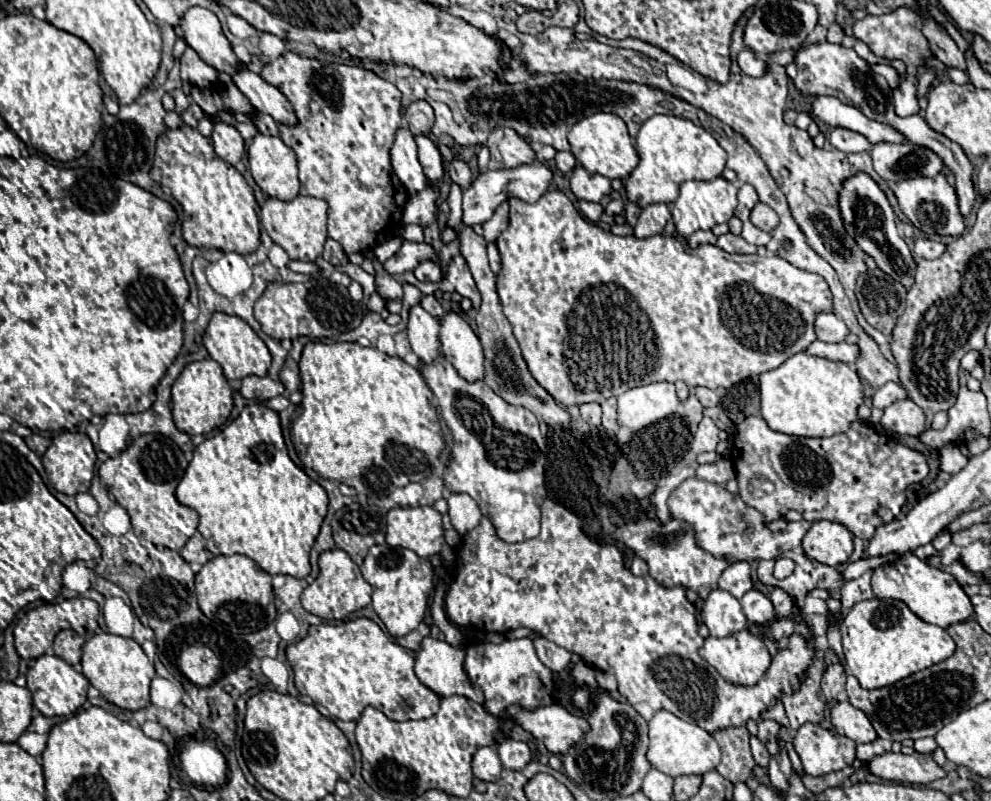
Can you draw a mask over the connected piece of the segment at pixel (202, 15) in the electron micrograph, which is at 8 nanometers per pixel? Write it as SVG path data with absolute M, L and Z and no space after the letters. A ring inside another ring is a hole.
M189 8L179 22L183 40L191 46L199 58L211 64L219 72L237 70L239 60L231 50L229 40L223 36L217 16L207 8Z

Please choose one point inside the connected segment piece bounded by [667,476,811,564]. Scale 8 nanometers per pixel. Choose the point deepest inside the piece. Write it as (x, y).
(723, 524)

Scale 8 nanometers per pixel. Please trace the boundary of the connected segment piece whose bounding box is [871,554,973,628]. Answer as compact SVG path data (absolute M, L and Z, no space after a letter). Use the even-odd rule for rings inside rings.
M903 554L903 558L897 558L895 562L875 568L871 586L877 598L901 600L921 620L925 620L927 624L935 624L939 628L947 628L955 622L963 622L973 616L973 606L969 602L969 596L963 592L959 582L951 574L919 560L915 554Z

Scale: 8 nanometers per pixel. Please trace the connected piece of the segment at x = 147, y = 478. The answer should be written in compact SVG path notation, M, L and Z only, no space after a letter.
M143 434L133 440L117 458L109 458L99 468L99 478L109 494L127 510L133 532L169 550L181 550L185 542L195 534L199 514L193 508L183 506L175 498L175 488L181 482L187 468L187 460L181 448L161 434Z

